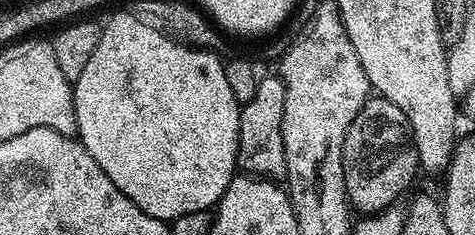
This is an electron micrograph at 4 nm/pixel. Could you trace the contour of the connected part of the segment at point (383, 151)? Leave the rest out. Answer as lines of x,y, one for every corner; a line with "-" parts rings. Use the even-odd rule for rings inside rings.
381,96
366,99
364,108
360,108
344,136
342,167
346,201
362,216
379,214
395,205
398,197
413,184
414,177
420,174
420,167
412,128
404,112
400,112
392,100

